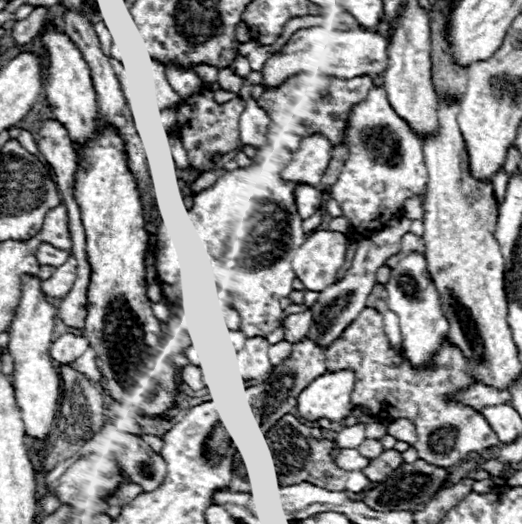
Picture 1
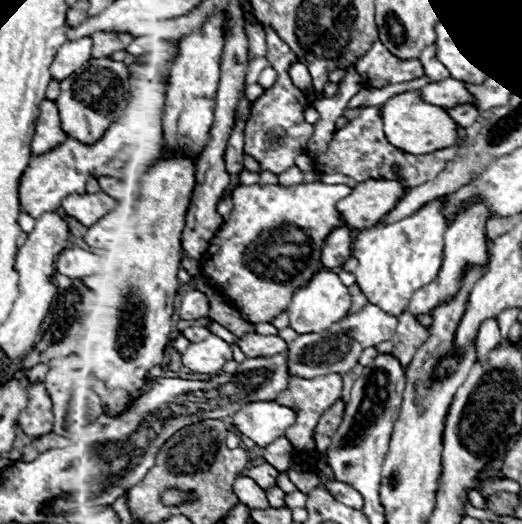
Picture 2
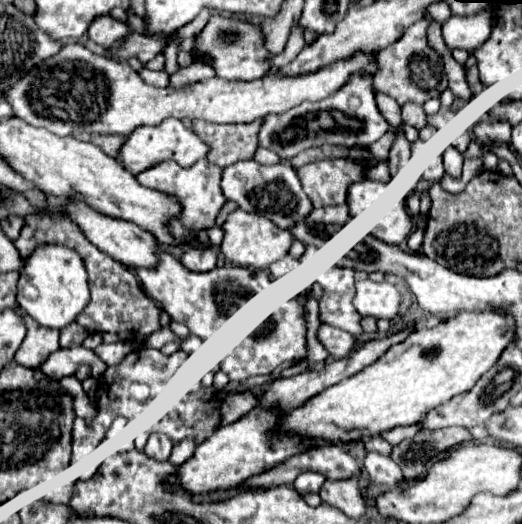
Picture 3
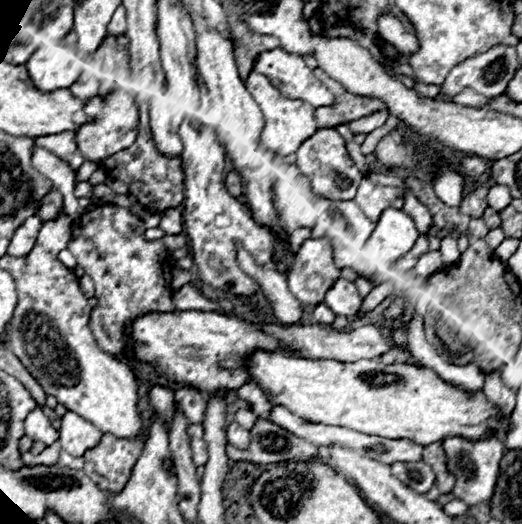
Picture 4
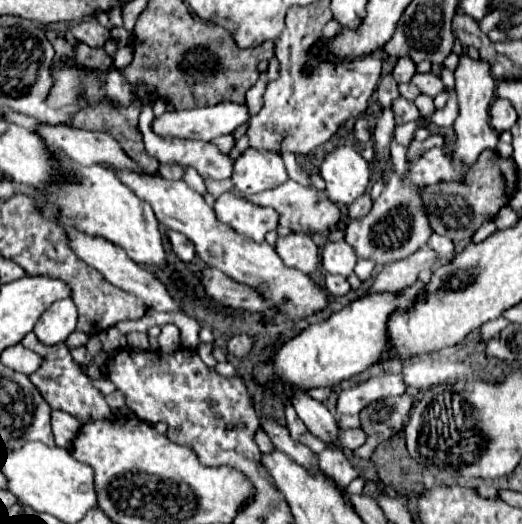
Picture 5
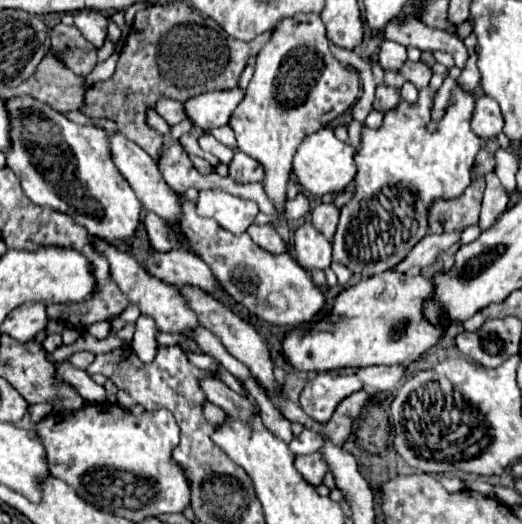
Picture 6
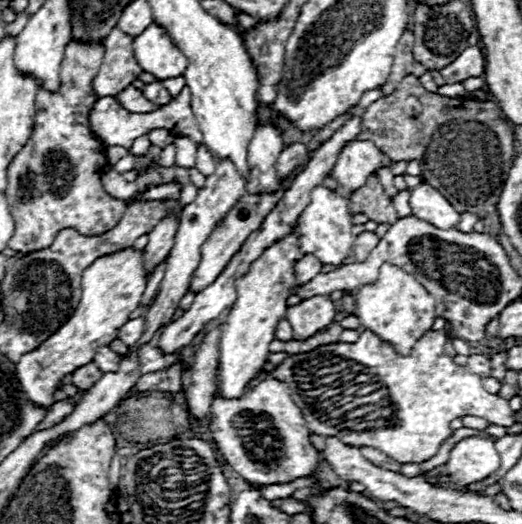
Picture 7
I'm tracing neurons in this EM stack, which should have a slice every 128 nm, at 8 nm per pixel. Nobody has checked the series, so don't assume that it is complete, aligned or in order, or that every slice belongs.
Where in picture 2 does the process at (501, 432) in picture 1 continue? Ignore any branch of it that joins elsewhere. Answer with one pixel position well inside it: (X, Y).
(354, 455)

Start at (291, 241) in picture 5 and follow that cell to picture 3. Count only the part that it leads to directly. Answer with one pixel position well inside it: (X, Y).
(338, 285)

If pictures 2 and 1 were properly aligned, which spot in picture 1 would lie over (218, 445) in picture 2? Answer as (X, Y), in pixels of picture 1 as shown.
(303, 434)

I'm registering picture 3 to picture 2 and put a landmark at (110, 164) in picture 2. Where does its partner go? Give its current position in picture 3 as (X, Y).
(290, 501)

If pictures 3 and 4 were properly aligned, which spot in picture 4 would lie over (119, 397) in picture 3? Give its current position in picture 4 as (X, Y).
(94, 231)

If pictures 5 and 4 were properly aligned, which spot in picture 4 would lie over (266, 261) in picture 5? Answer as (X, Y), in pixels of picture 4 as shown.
(281, 246)

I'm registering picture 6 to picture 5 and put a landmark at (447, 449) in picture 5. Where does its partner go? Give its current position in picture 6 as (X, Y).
(427, 449)

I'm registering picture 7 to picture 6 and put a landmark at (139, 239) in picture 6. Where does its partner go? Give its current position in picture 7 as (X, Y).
(280, 152)

